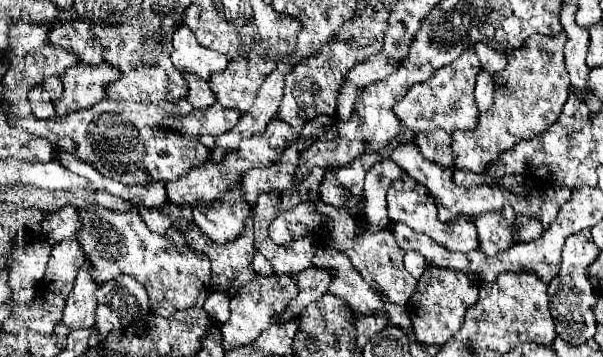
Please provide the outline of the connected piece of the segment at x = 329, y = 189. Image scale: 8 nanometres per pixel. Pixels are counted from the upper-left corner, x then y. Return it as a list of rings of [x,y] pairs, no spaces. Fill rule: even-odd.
[[[331,169],[325,171],[323,181],[319,185],[319,199],[337,209],[339,207],[349,209],[349,213],[355,215],[355,219],[361,223],[361,205],[365,203],[365,195],[353,195],[351,191],[345,191],[345,187],[341,187],[341,183],[337,183]]]

